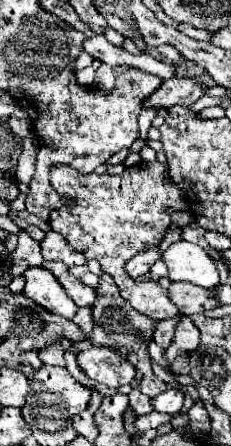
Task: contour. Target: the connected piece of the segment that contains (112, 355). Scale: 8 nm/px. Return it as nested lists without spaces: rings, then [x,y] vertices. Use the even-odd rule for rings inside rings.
[[[92,346],[90,350],[80,352],[76,360],[90,380],[106,384],[110,388],[132,384],[136,376],[136,368],[128,360],[120,358],[118,352],[108,350],[106,346]]]

